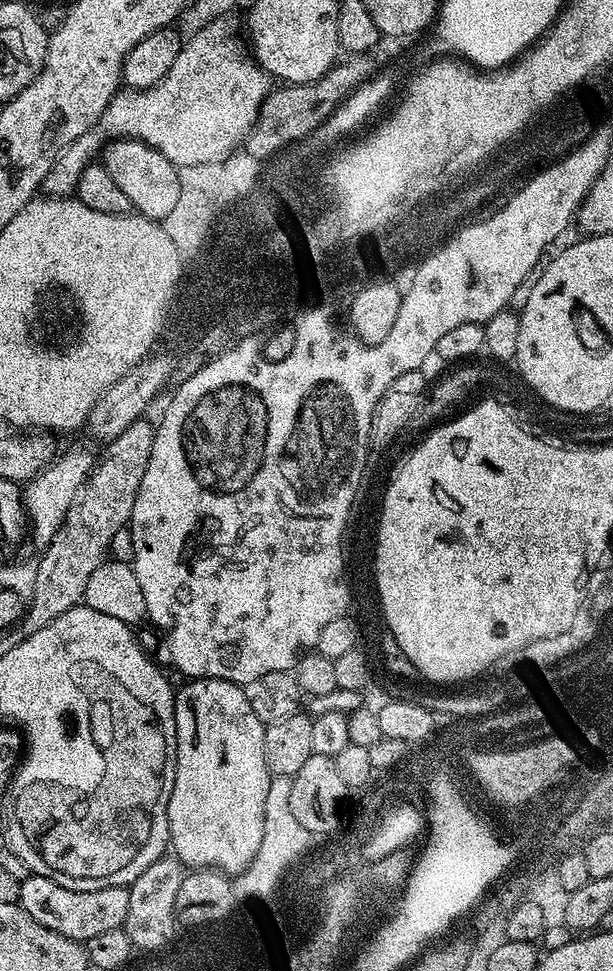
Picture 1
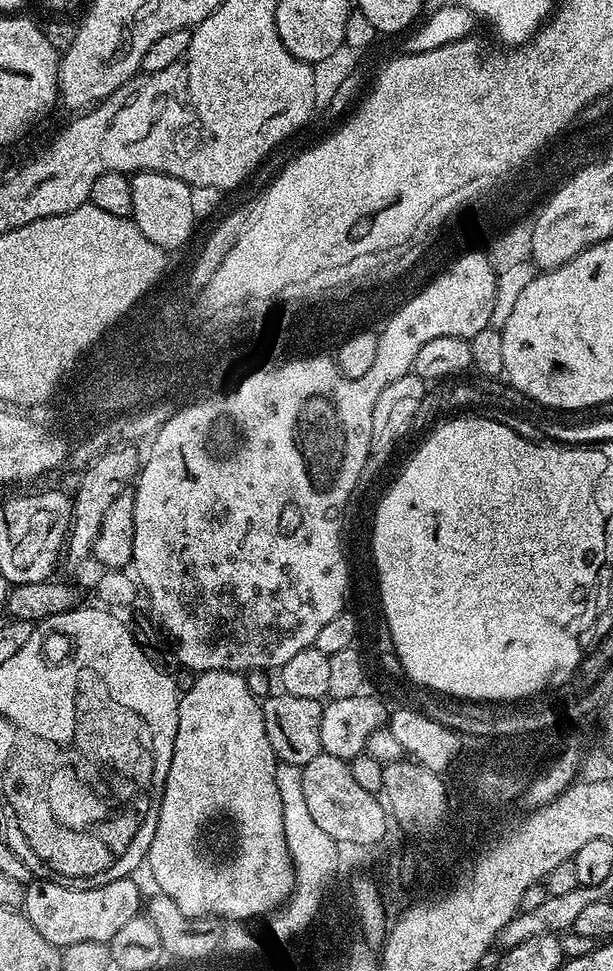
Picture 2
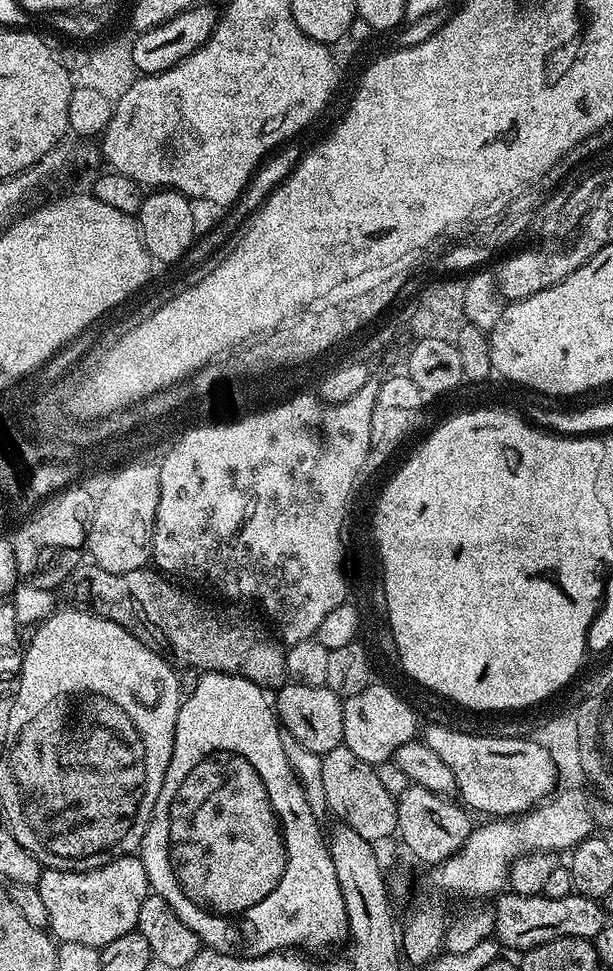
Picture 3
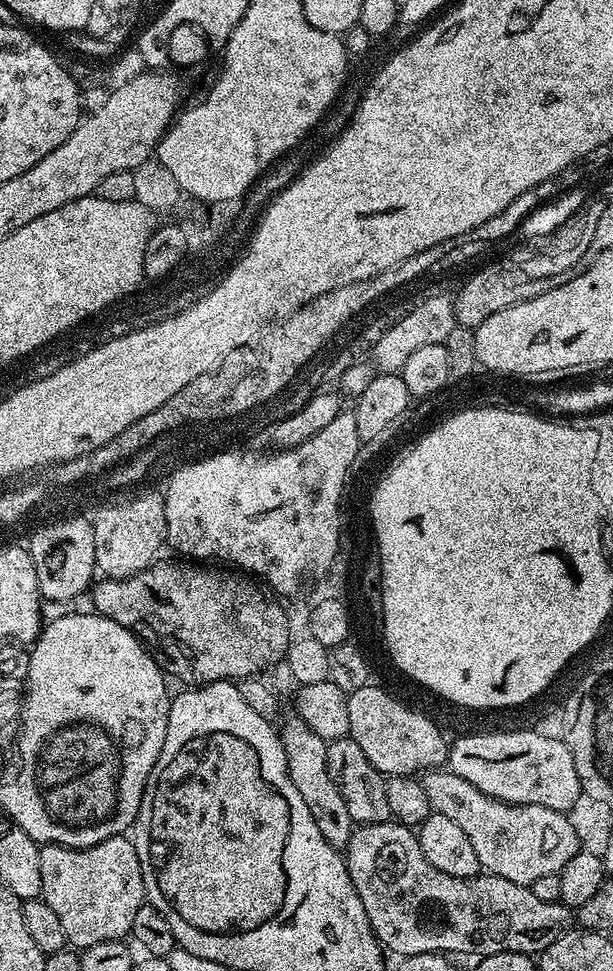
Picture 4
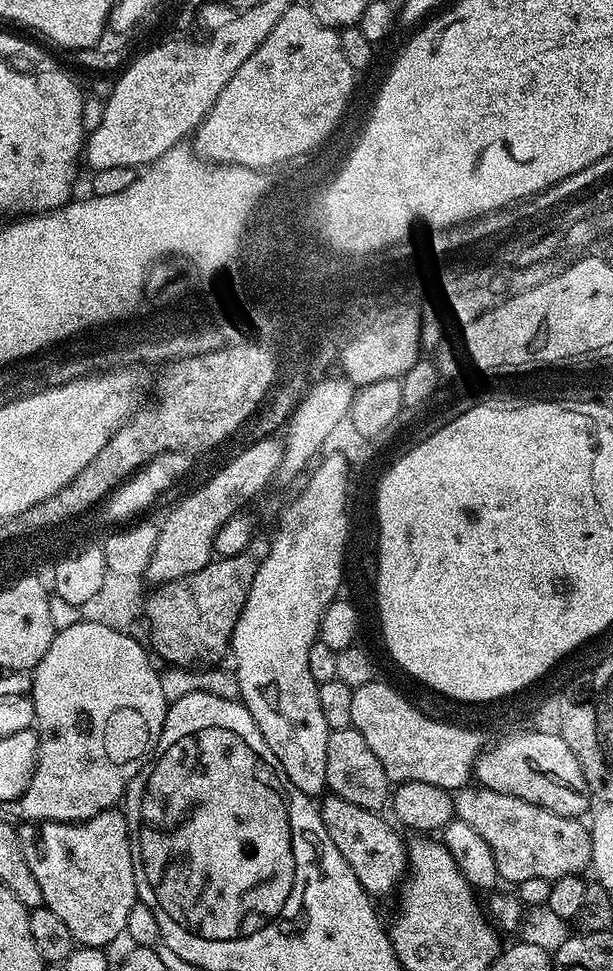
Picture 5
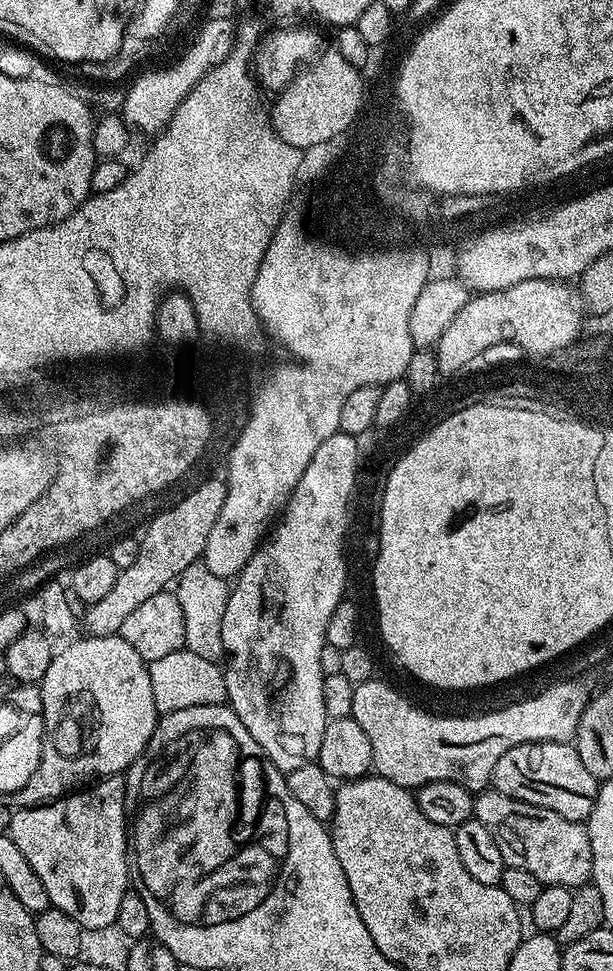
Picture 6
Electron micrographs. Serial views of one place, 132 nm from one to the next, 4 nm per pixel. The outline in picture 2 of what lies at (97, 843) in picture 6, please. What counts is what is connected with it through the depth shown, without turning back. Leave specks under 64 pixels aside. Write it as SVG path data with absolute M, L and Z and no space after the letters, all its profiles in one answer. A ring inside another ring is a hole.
M48 878L41 888L25 895L22 911L47 941L61 950L74 946L74 942L108 944L130 918L141 915L142 896L140 900L140 888L134 881L129 878L95 886L73 886Z

